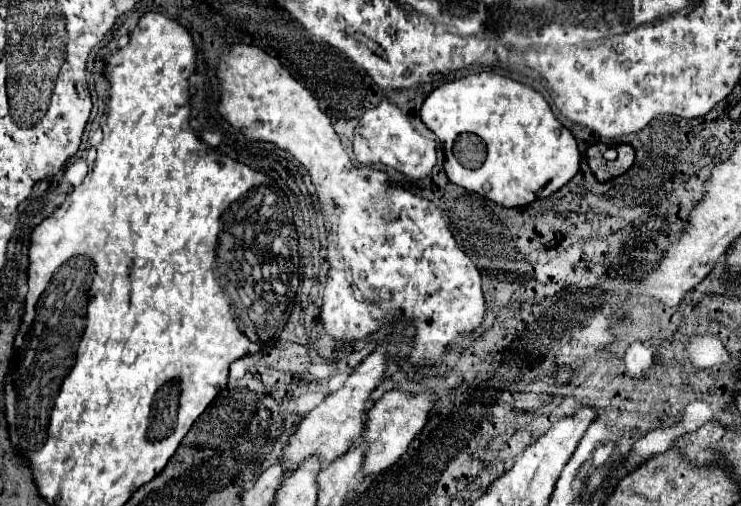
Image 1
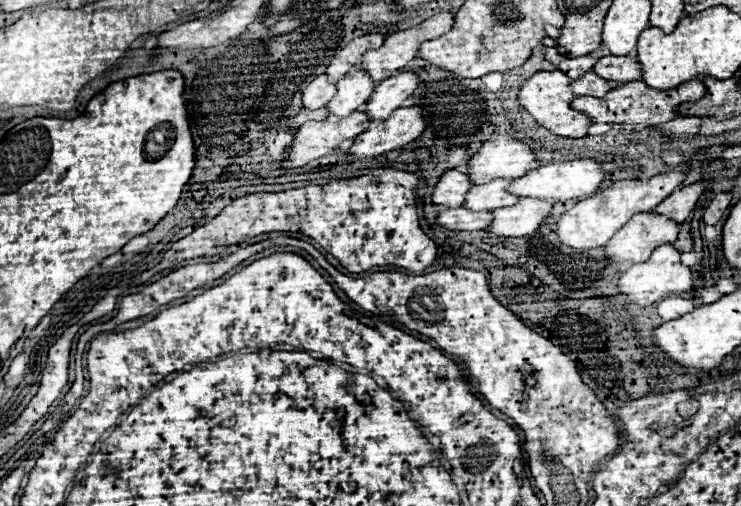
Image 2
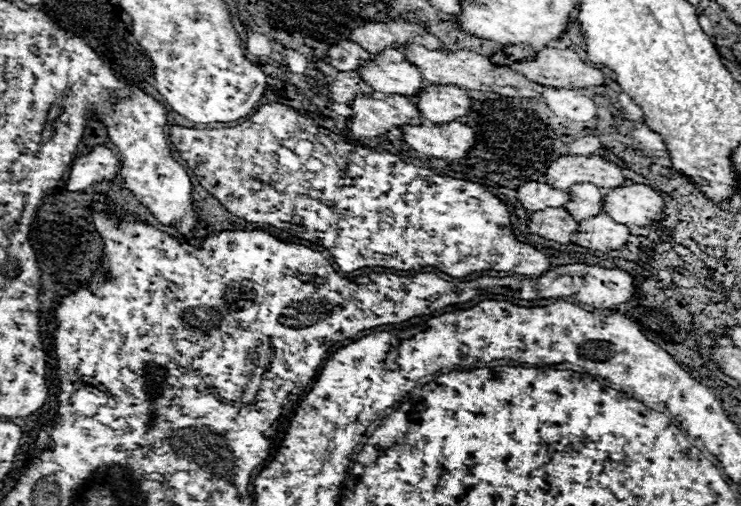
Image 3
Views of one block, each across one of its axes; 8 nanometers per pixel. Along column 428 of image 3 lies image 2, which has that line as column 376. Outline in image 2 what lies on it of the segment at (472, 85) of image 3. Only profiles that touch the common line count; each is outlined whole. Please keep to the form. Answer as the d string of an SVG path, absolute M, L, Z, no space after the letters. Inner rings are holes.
M440 12L414 28L390 34L378 50L368 50L362 56L362 70L368 72L374 82L394 76L392 72L418 58L418 48L422 42L446 34L452 28L452 22L454 16L450 12Z

